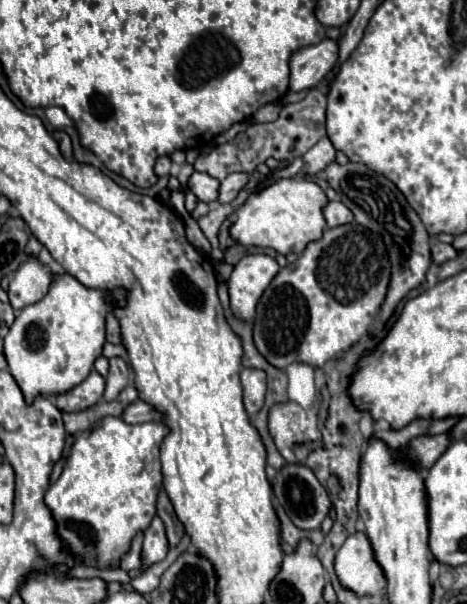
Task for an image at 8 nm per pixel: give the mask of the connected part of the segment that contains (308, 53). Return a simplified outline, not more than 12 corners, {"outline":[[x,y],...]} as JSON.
{"outline":[[323,39],[291,55],[289,89],[313,89],[339,57]]}

